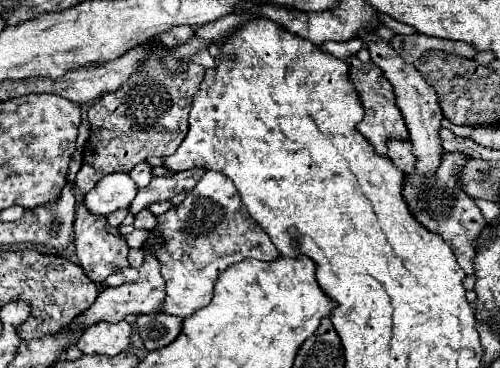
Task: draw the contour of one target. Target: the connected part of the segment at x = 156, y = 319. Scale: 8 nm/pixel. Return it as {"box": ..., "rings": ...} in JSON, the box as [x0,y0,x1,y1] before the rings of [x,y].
{"box":[135,312,183,350],"rings":[[[155,312],[155,314],[137,316],[135,326],[137,326],[137,332],[141,334],[147,350],[159,350],[159,348],[169,346],[179,336],[183,320]]]}

